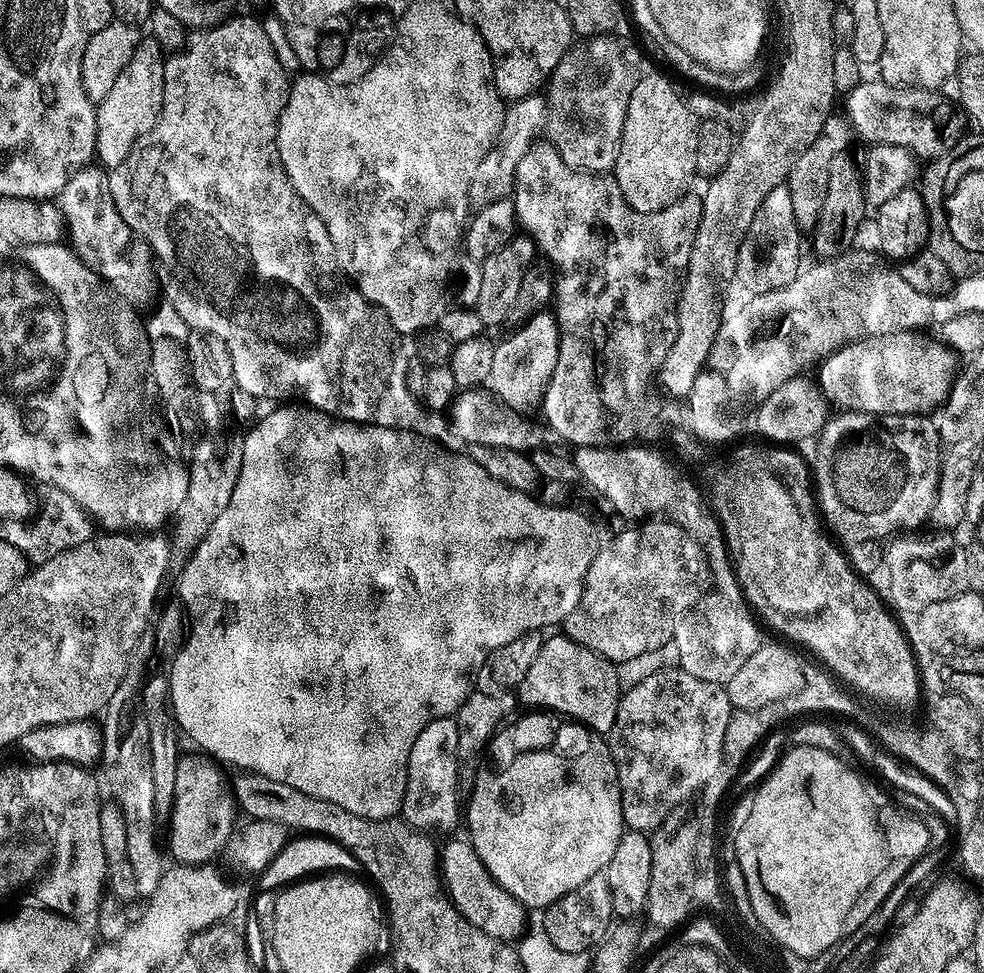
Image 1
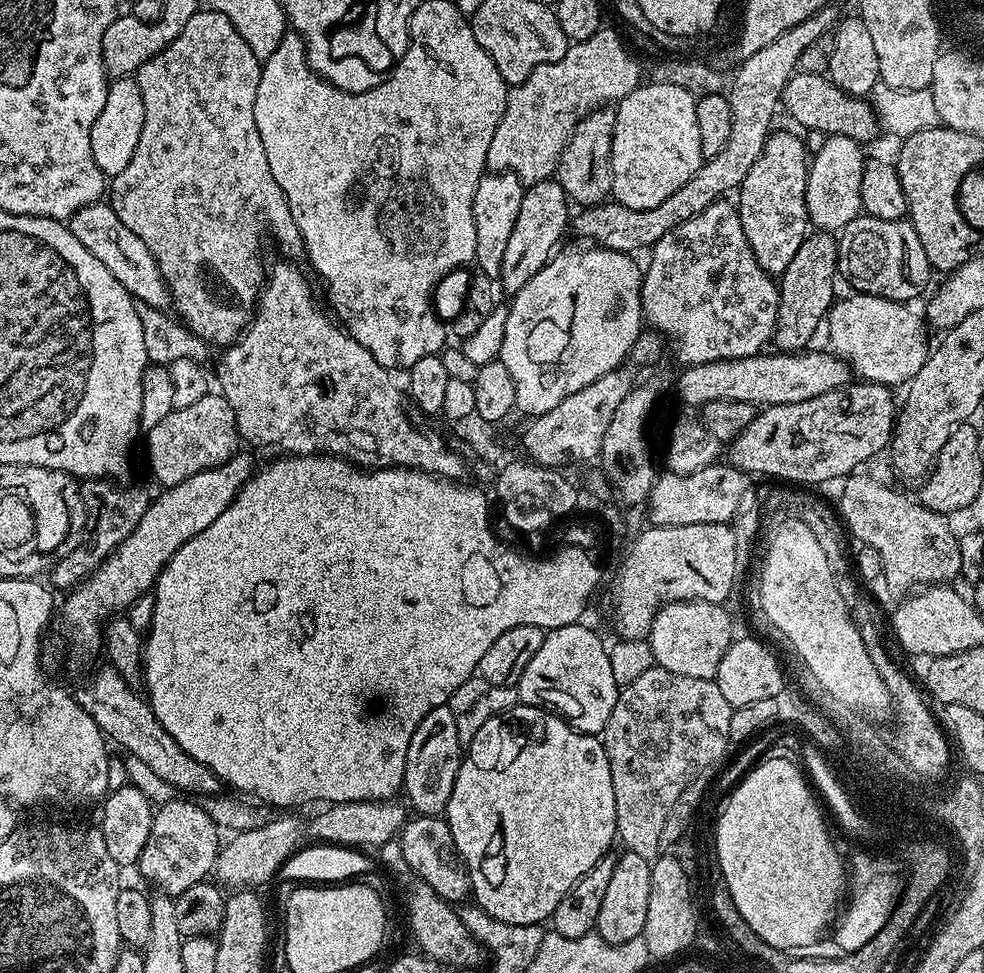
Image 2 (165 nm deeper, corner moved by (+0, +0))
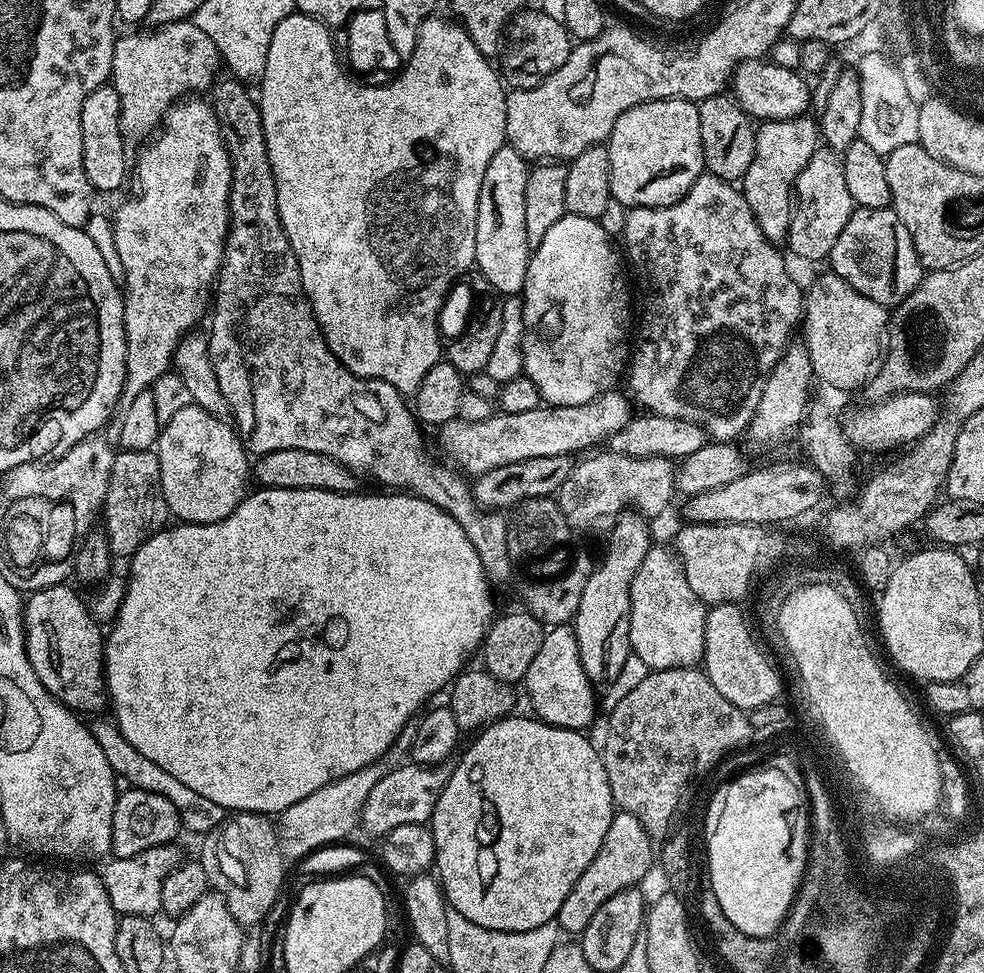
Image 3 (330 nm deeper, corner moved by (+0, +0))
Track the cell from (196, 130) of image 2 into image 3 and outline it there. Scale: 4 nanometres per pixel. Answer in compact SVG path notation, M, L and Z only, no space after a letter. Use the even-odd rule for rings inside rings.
M191 19L153 27L152 32L132 30L114 46L110 86L120 99L120 133L143 141L161 127L164 114L189 94L211 89L222 68L220 51Z

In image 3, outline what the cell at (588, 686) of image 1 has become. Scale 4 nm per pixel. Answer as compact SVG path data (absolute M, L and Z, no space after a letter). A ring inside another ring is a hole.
M557 623L545 631L542 646L538 649L534 662L530 662L530 670L524 676L522 684L523 687L528 687L528 700L533 708L531 711L545 724L584 730L596 716L597 689L582 668L576 629L567 623Z

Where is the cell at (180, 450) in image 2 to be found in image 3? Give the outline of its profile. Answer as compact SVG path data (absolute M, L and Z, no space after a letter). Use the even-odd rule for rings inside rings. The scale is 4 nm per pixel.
M190 403L162 425L154 449L169 513L185 524L213 524L244 501L250 485L250 453L237 429Z

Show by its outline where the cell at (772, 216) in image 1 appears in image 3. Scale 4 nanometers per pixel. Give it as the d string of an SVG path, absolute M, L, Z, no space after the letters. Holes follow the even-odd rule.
M805 114L789 120L763 121L756 130L754 162L750 162L750 170L746 170L742 181L744 197L762 234L777 246L788 239L798 174L802 174L806 162L810 162L822 140L817 121L810 117Z

